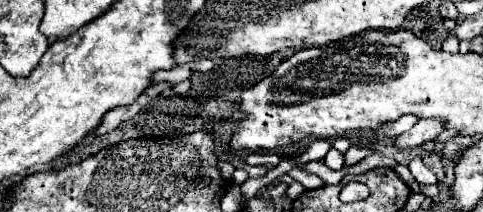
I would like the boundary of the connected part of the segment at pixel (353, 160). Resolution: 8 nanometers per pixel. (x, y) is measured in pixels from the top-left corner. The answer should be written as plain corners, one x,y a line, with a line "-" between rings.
351,146
344,155
345,166
352,166
372,154
372,150
367,146

